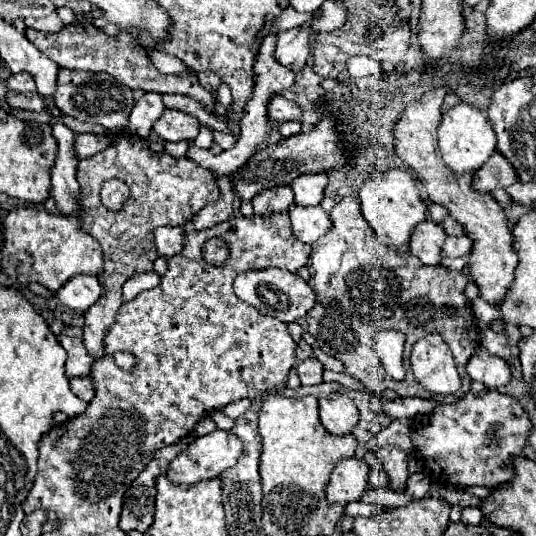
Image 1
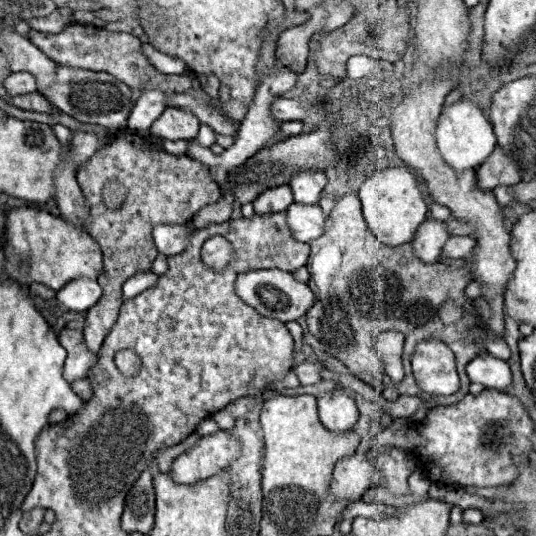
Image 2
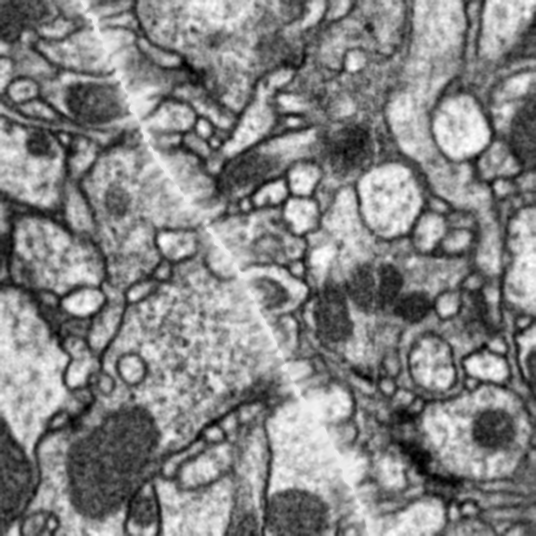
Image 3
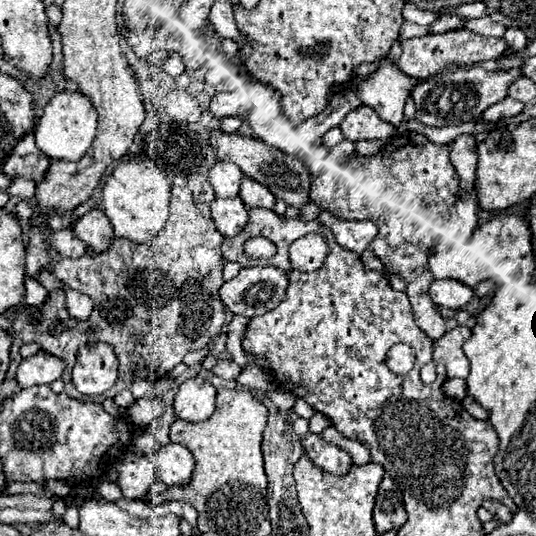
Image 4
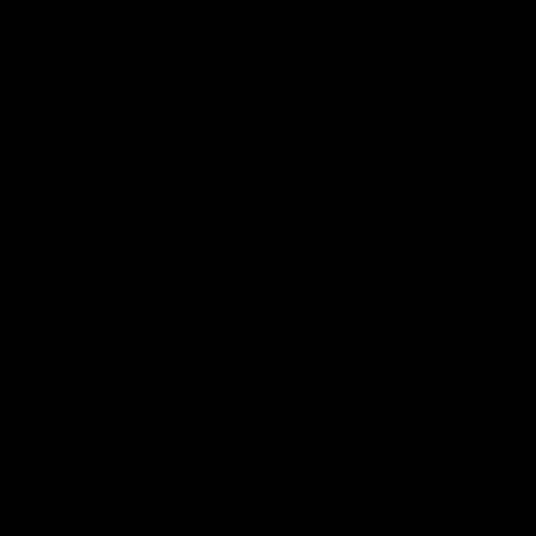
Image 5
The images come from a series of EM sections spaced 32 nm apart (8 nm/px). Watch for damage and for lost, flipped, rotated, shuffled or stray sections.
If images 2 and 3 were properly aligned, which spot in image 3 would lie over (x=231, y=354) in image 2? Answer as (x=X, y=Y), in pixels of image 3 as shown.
(x=234, y=360)

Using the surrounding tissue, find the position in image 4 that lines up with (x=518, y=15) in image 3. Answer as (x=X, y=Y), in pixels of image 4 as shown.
(x=9, y=17)

